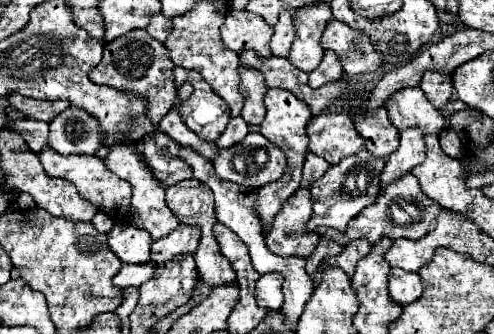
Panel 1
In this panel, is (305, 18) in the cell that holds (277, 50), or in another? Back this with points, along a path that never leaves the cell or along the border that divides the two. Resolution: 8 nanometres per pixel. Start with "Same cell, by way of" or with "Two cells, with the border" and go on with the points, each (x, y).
Two cells, with the border (287, 57), (296, 35), (296, 27), (294, 26), (295, 11)

